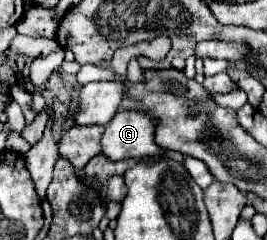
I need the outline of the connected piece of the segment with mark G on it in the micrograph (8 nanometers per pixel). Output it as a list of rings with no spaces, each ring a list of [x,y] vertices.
[[[137,111],[117,113],[101,137],[101,153],[107,159],[141,159],[161,155],[163,149],[153,141],[153,117]]]

